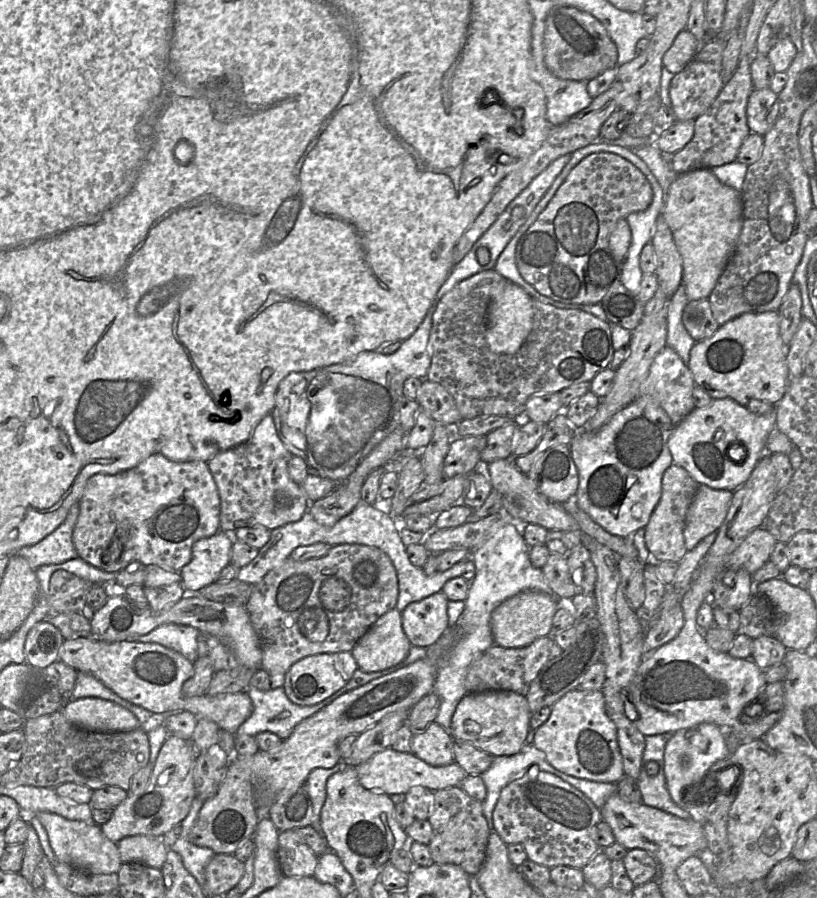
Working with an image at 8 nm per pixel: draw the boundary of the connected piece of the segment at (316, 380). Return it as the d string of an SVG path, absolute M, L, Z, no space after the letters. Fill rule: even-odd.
M565 154L554 160L507 206L465 257L455 264L422 323L408 339L401 342L396 352L384 355L364 351L327 367L291 372L279 383L271 410L276 431L290 454L305 461L308 474L331 479L337 484L344 482L360 462L400 426L400 402L404 397L405 380L409 377L425 379L428 374L431 362L430 331L440 299L462 280L495 268L503 250L525 224L570 158L571 154ZM515 207L523 207L525 212L512 224L511 215ZM482 247L490 253L490 261L485 265L480 265L476 257L477 250Z

